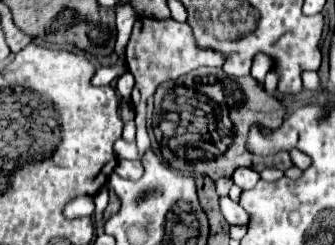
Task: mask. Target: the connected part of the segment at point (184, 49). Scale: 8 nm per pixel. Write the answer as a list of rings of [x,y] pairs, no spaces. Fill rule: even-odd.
[[[137,18],[131,34],[131,42],[127,44],[127,68],[135,76],[133,90],[133,106],[135,106],[135,122],[137,122],[137,146],[149,148],[149,132],[147,132],[147,98],[155,94],[157,86],[163,80],[173,80],[183,74],[189,74],[201,66],[221,68],[225,64],[225,54],[209,48],[199,48],[193,42],[193,28],[189,24],[181,24],[175,20],[157,20],[157,18]]]

